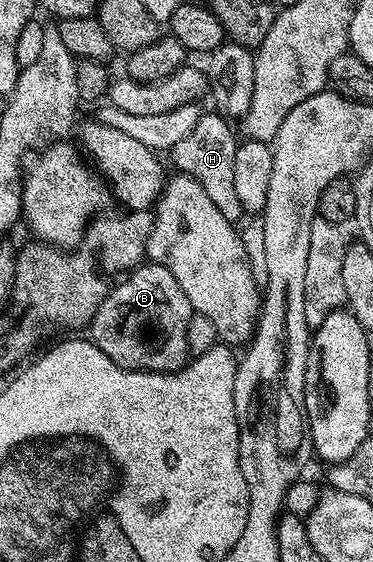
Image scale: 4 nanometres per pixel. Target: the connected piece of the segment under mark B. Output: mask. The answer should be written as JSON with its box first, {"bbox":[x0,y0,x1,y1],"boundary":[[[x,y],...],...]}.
{"bbox":[91,262,195,371],"boundary":[[[146,262],[136,269],[128,272],[120,280],[118,287],[114,286],[103,302],[98,303],[97,312],[91,324],[91,341],[115,365],[119,365],[128,371],[179,371],[191,356],[187,345],[187,321],[195,314],[191,301],[187,301],[187,293],[179,289],[179,281],[171,277],[166,267],[157,263]]]}

